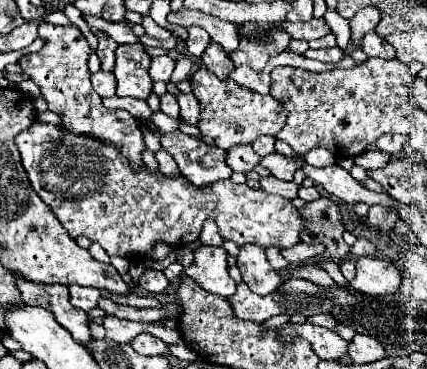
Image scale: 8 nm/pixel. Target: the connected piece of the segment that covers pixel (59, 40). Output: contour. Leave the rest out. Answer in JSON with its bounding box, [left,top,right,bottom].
[18,21,146,171]

